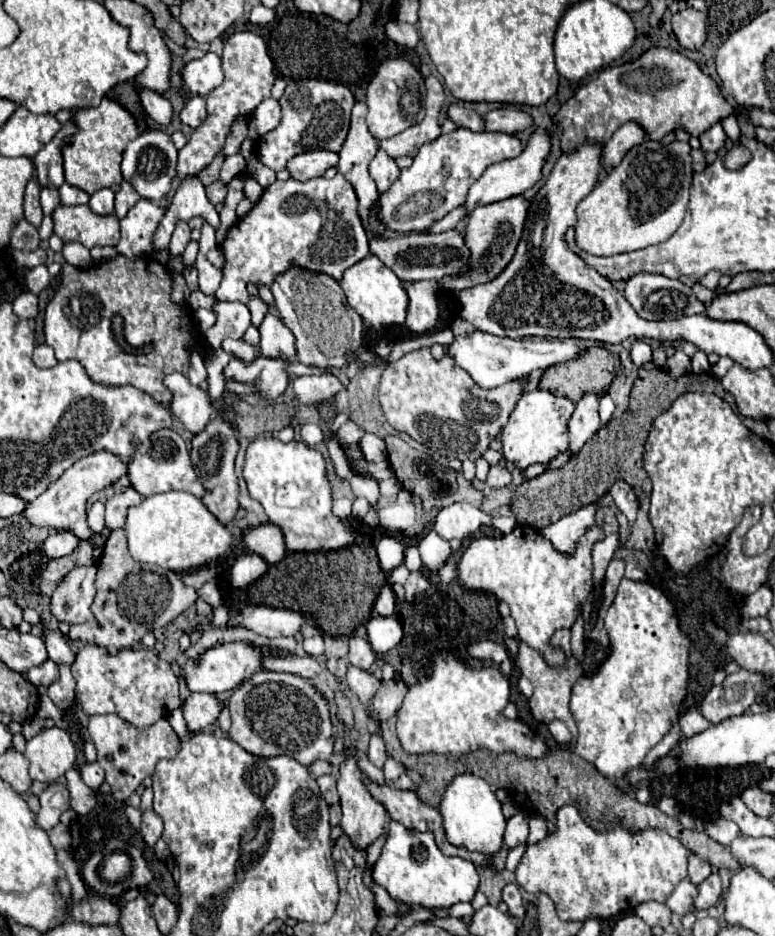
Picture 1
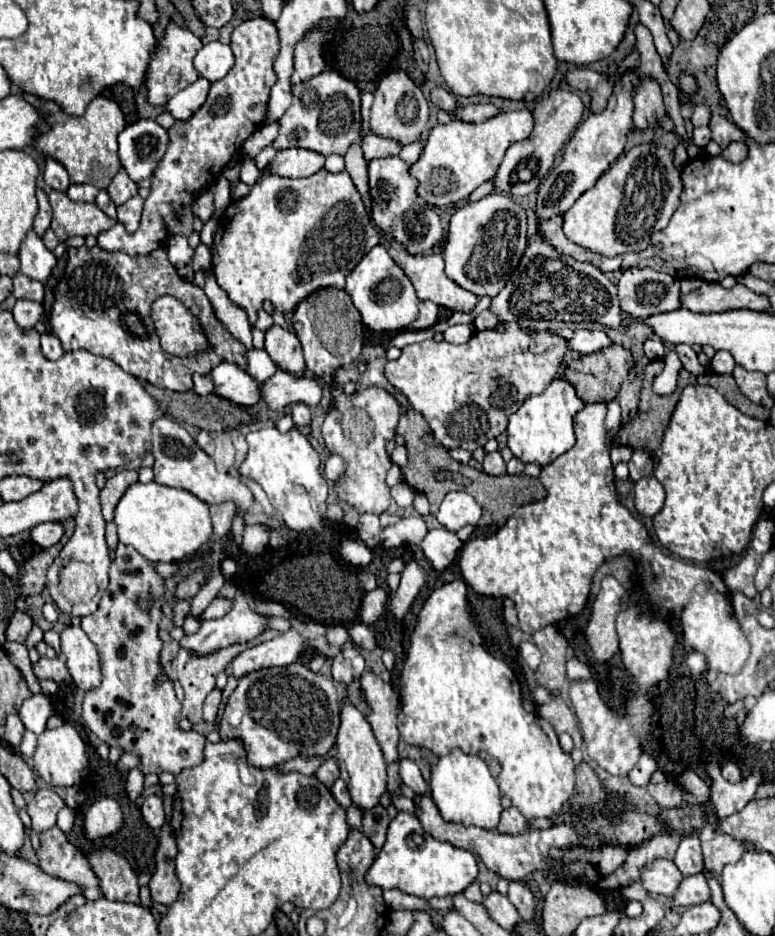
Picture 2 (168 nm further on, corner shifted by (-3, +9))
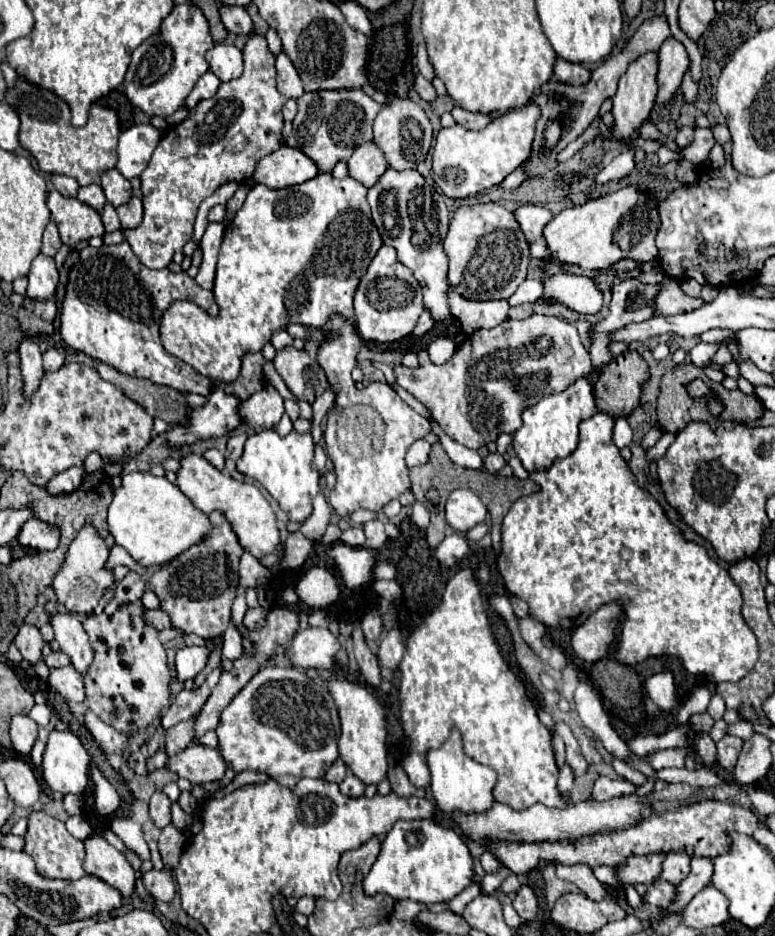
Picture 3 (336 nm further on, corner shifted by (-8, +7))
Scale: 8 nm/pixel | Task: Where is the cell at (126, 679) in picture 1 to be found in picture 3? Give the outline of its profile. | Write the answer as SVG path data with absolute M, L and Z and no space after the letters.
M54 614L50 620L54 628L54 638L60 644L60 650L70 656L72 666L82 674L90 666L92 660L92 648L88 642L88 636L82 628L82 622L74 614Z

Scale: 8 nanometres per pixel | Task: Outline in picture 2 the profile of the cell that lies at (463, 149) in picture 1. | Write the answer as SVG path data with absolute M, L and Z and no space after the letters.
M529 110L501 112L497 118L473 124L463 120L453 120L449 124L437 124L423 148L421 158L411 166L411 176L419 180L417 196L421 196L429 206L449 206L467 198L479 184L493 178L505 150L519 140L529 138L533 130L533 118Z

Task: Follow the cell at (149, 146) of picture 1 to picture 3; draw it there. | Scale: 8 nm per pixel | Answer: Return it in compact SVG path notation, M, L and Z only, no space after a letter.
M150 124L130 126L120 134L116 170L128 180L138 178L146 168L146 164L150 162L150 156L158 146L158 142L160 132L154 126Z

